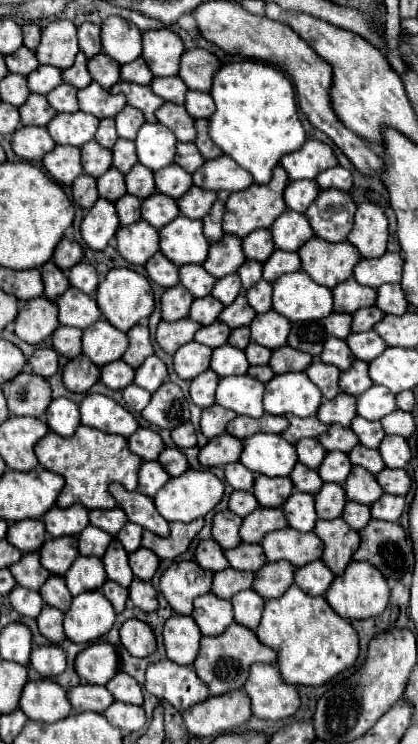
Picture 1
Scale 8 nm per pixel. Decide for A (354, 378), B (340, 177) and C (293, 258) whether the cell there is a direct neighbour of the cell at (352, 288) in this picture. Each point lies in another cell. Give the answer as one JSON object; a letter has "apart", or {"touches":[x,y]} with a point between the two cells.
{"A":"apart","B":"apart","C":"apart"}

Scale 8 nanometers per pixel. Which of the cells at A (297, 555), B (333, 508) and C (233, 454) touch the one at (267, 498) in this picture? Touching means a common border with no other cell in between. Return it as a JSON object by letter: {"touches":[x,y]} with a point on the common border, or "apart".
{"A":"apart","B":"apart","C":"apart"}

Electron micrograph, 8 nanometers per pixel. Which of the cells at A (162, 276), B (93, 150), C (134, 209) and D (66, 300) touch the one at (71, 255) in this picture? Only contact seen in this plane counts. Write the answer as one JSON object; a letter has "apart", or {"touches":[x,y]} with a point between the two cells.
{"A":"apart","B":"apart","C":"apart","D":"apart"}

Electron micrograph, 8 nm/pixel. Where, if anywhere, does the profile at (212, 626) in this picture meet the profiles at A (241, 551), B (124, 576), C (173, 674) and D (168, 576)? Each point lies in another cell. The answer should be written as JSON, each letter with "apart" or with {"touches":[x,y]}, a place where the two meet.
{"A":"apart","B":"apart","C":"apart","D":{"touches":[196,598]}}

